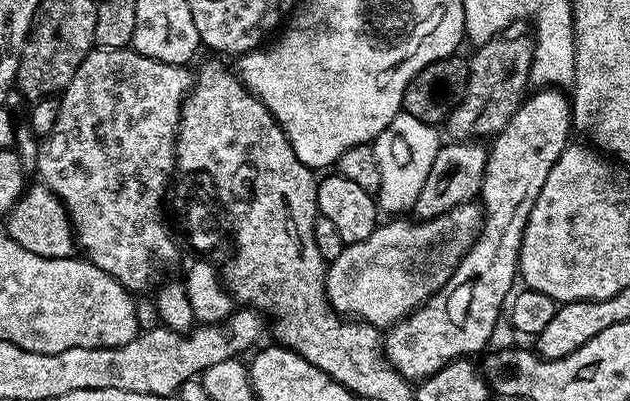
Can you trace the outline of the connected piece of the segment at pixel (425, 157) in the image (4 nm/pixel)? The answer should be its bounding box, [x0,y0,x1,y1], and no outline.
[372,112,440,216]

